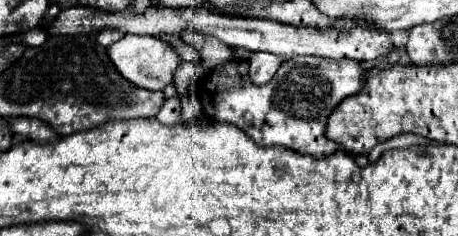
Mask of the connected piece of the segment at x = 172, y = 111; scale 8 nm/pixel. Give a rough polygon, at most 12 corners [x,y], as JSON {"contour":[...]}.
{"contour":[[179,97],[165,99],[157,119],[163,125],[181,125]]}

